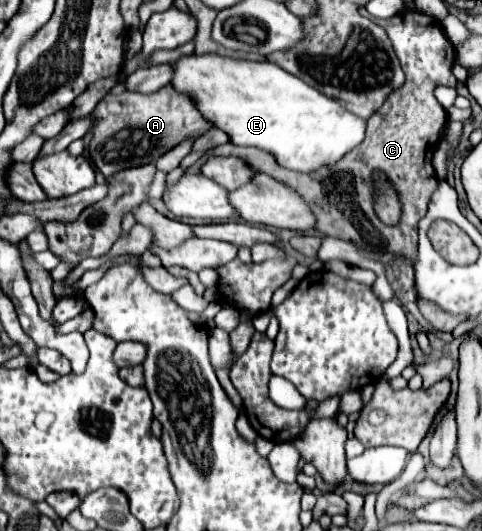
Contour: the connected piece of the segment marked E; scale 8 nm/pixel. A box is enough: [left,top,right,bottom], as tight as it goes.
[172,56,366,174]

